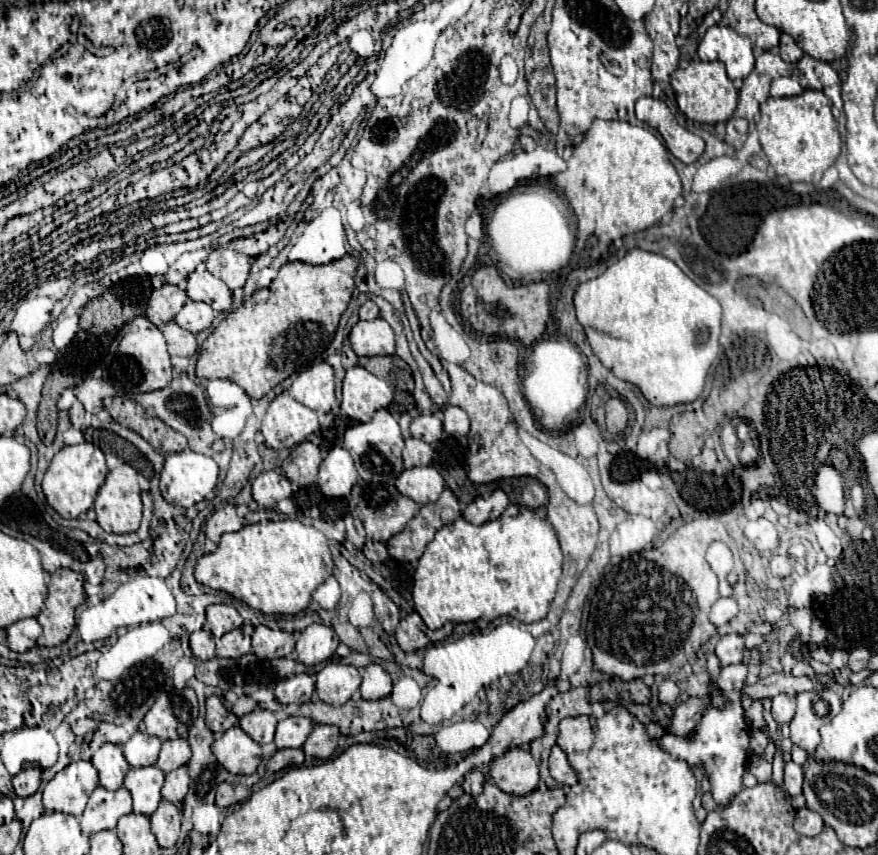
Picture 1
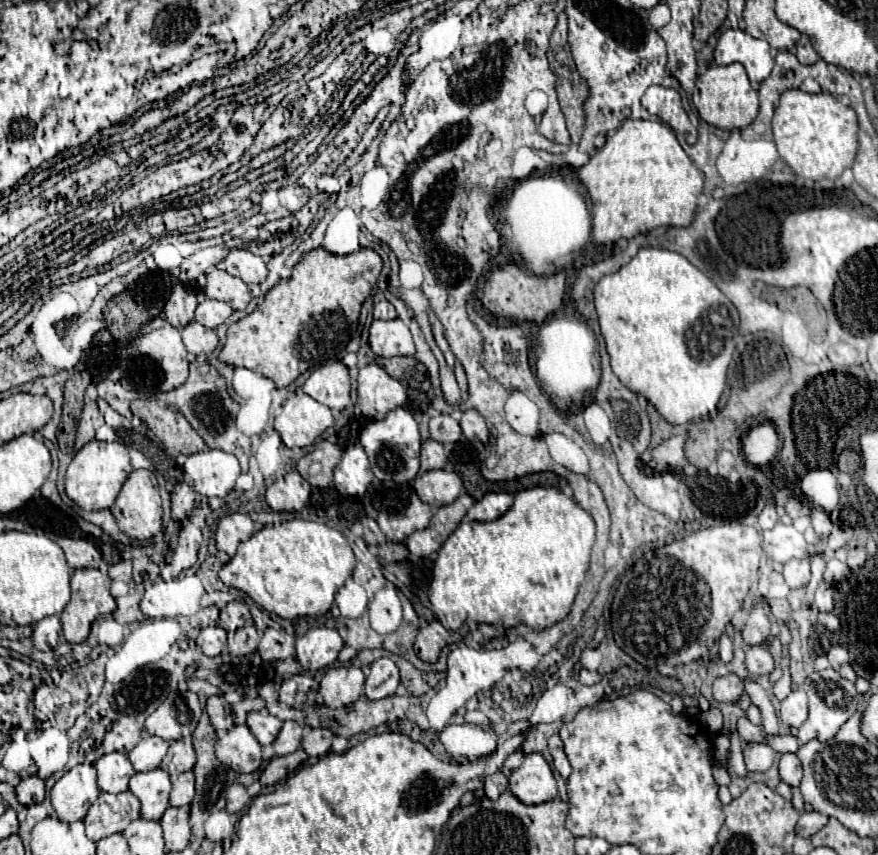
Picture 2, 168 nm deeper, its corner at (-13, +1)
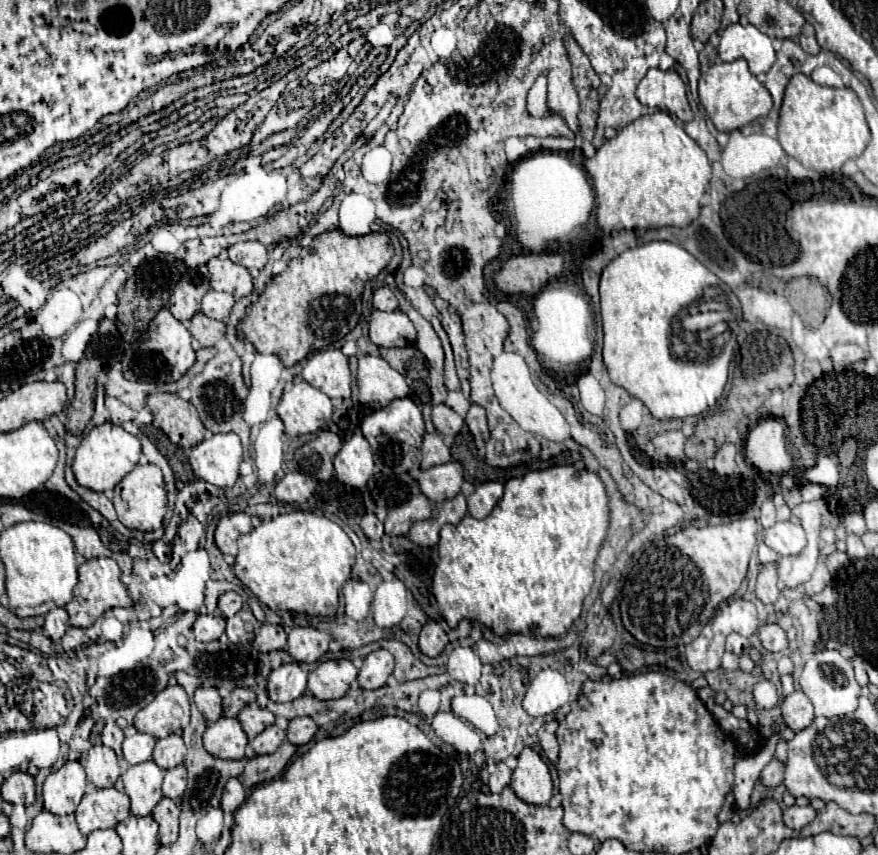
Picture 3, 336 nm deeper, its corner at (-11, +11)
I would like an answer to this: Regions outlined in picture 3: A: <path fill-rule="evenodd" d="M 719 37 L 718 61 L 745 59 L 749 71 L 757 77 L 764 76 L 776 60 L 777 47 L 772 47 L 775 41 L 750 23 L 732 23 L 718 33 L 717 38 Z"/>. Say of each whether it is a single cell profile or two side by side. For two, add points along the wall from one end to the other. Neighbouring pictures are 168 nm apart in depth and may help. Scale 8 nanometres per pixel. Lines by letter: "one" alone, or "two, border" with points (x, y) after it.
A: one

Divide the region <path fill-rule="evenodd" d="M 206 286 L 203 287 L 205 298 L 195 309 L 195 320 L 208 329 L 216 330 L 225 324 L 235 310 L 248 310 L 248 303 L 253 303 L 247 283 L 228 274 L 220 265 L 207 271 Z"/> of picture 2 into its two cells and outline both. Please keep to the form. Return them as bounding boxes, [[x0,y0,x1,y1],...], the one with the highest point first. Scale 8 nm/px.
[[203,265,253,310],[195,297,234,330]]

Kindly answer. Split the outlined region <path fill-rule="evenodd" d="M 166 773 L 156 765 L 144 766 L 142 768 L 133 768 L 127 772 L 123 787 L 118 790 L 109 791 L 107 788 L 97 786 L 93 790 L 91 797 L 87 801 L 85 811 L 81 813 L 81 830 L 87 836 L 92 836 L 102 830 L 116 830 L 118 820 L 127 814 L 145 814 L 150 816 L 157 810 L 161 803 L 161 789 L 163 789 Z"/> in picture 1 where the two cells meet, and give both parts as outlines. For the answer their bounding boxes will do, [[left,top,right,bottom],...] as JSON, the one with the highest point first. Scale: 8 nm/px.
[[123,765,166,816],[81,786,133,836]]

